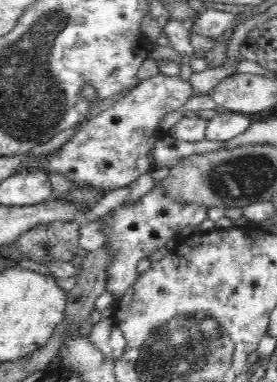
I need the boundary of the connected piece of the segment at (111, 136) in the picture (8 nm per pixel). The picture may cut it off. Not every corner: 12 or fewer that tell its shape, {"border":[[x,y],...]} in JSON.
{"border":[[159,73],[79,125],[41,167],[74,184],[127,187],[193,94]]}

